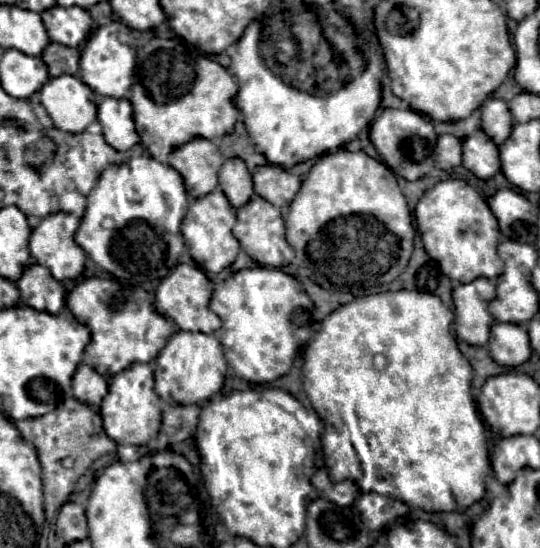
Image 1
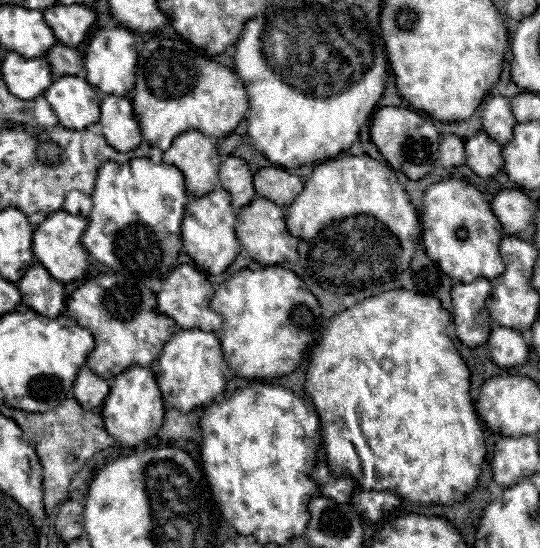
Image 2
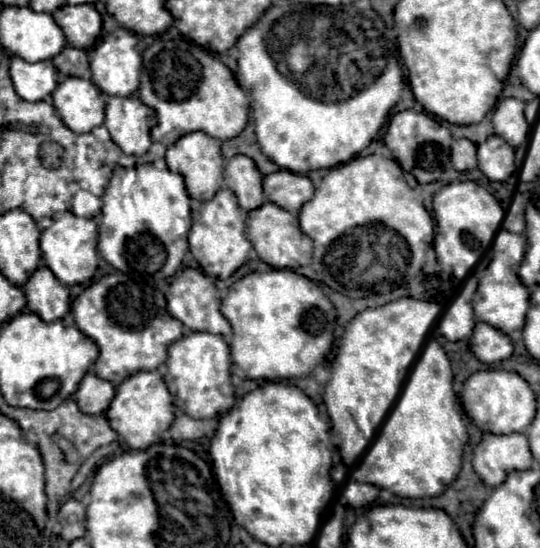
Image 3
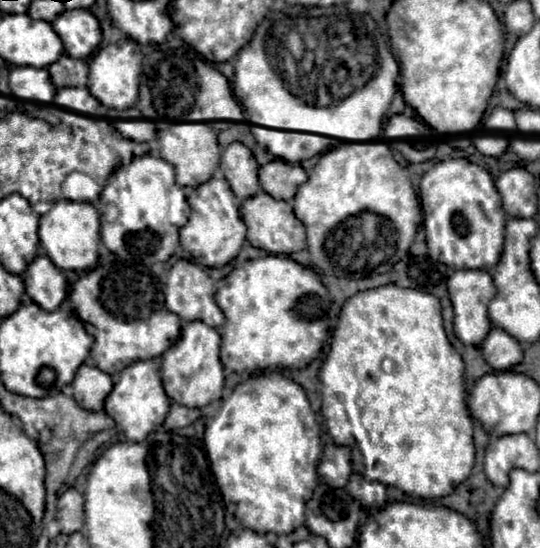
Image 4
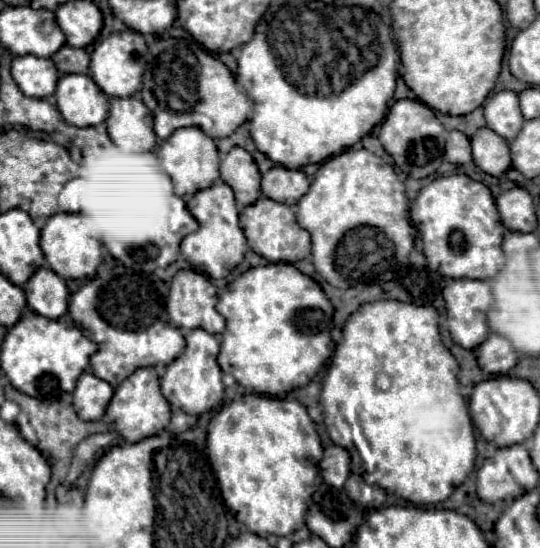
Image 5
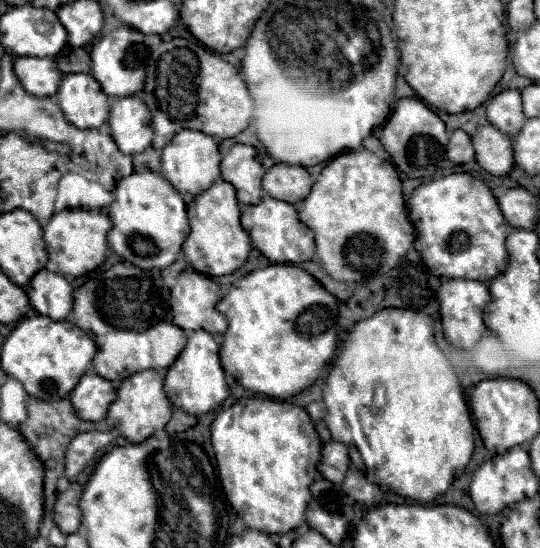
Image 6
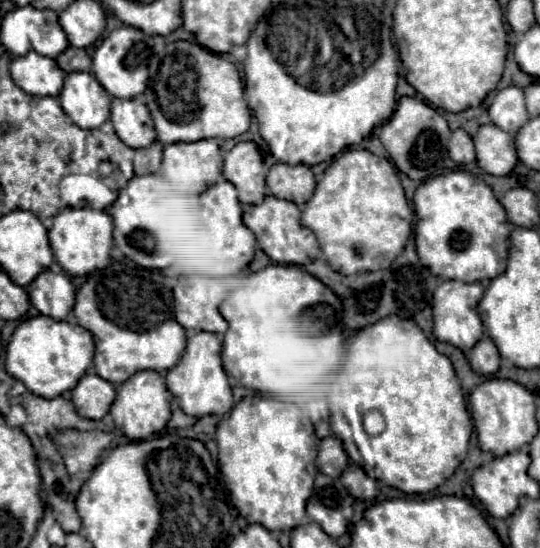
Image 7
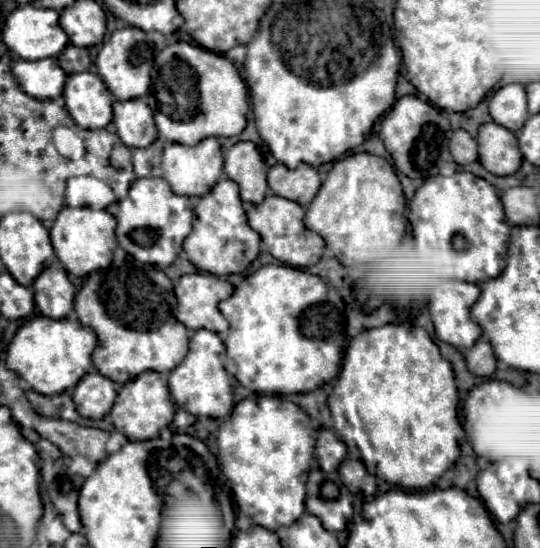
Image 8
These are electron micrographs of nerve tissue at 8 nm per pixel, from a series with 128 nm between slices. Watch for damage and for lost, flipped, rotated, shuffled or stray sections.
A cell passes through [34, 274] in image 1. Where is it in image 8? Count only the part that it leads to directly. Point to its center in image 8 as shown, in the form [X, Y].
[54, 295]

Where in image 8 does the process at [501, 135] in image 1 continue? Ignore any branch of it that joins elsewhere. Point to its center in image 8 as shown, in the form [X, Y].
[508, 107]

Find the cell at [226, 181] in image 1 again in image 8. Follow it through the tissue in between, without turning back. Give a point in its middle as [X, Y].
[245, 166]

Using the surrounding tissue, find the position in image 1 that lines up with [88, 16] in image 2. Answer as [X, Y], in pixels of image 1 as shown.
[88, 16]

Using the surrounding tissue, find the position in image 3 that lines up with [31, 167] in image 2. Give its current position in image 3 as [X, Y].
[36, 169]

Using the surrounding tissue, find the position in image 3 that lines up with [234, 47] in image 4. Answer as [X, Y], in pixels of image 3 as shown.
[237, 39]

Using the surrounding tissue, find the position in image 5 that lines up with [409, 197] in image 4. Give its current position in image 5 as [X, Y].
[408, 211]

